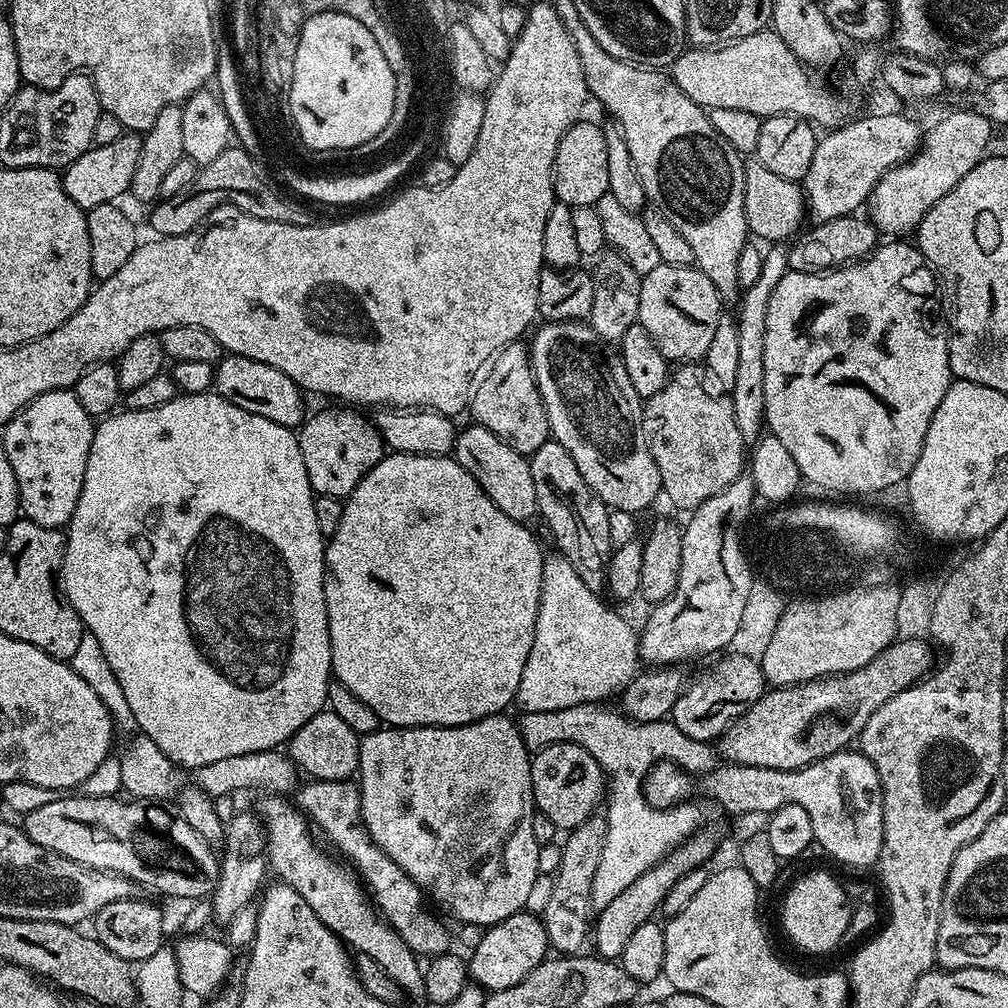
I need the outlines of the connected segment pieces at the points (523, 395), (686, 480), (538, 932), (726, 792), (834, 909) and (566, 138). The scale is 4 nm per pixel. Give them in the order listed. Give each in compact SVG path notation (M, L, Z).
M520 342L507 344L496 353L490 367L475 385L474 395L470 401L470 413L472 412L471 419L475 423L486 426L486 430L498 434L498 438L502 438L506 446L514 446L514 450L531 454L550 439L550 433L548 412L544 409L532 373L532 358L529 349L525 345L523 348L522 345Z
M670 382L654 398L644 404L644 431L648 449L658 466L663 495L676 508L691 510L702 506L706 498L714 498L726 486L730 486L745 471L746 446L738 426L734 422L734 406L727 395L711 396L704 388L691 388L688 384Z
M531 910L516 912L510 918L483 929L483 936L477 949L467 957L468 975L488 992L506 990L518 986L534 966L541 964L549 955L546 926L541 917Z
M859 750L835 752L806 765L805 768L795 768L792 772L734 763L724 767L728 768L721 767L707 773L706 780L709 794L730 815L748 816L751 812L771 814L784 804L797 804L802 806L802 810L806 810L806 814L810 814L810 822L814 826L814 840L822 844L829 857L832 855L838 863L849 864L852 868L868 868L871 864L873 867L879 861L884 837L882 782L878 778L878 770L874 770L874 762L870 762L870 758L866 758L863 752Z
M808 872L789 886L788 893L784 896L784 905L780 908L780 916L784 919L784 928L788 931L789 938L798 947L805 948L808 952L828 952L839 946L840 939L847 937L847 924L851 920L853 909L839 879L835 880L828 872Z
M588 118L577 120L566 134L562 134L562 142L558 142L558 154L554 158L552 167L552 189L556 191L556 200L567 204L569 208L581 208L582 206L595 206L599 198L608 192L608 169L606 163L606 138L603 127L598 123L591 124Z

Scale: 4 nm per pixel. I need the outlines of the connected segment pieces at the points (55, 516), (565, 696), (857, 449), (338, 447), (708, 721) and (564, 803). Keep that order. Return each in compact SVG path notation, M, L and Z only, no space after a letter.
M67 388L34 398L9 424L3 425L6 458L14 466L20 511L27 519L47 528L63 529L67 525L82 494L93 431L93 417L82 410L75 391Z
M559 554L545 555L544 565L542 566L542 594L540 595L540 609L538 610L538 622L534 626L534 646L530 646L530 658L526 658L526 666L522 669L522 682L518 682L518 690L516 691L515 703L521 704L524 712L541 712L542 710L566 710L566 706L580 706L582 704L598 704L608 702L619 697L624 691L624 687L637 676L641 671L642 661L640 659L640 643L638 641L637 629L632 629L618 613L612 608L607 608L600 601L601 597L597 593L590 590L590 586L586 586L586 582L582 582L582 578L578 578L578 570L574 570L574 566L568 559Z
M884 242L877 247L871 256L846 264L842 268L833 268L826 272L794 272L788 271L774 286L770 294L772 310L770 313L770 344L766 348L766 356L770 363L766 366L766 374L770 377L766 382L766 414L764 422L767 431L786 450L790 450L790 458L798 466L801 477L828 492L845 492L846 495L871 497L873 493L885 490L896 482L907 480L914 470L914 462L922 454L922 442L926 438L926 430L930 430L930 418L934 418L934 410L946 398L946 390L953 382L948 357L948 338L950 328L940 321L940 300L942 304L942 288L932 265L915 243Z
M348 406L336 407L340 408L324 408L321 410L321 412L314 413L313 416L311 413L311 415L305 419L304 423L300 425L298 429L298 439L300 441L300 449L302 450L302 462L306 462L306 474L310 478L310 486L312 487L313 493L315 493L316 496L338 496L341 498L346 498L358 486L358 482L361 480L361 478L364 477L368 471L370 471L372 467L377 464L377 462L379 462L379 460L384 459L386 455L386 445L384 439L380 436L379 430L376 429L375 423L373 423L369 417L367 420L367 418L360 413L363 411L353 410Z
M735 654L724 655L719 657L721 660L713 668L706 669L693 684L692 681L689 683L672 707L672 723L678 726L678 730L682 730L682 734L695 740L715 741L732 721L737 720L751 704L758 702L758 698L766 691L764 671L755 659Z
M555 744L554 746L546 746L542 751L532 756L532 798L535 807L542 814L546 814L546 818L550 818L550 822L554 822L557 829L571 830L582 822L586 822L599 808L606 796L606 773L596 759L590 754L586 754L586 750L582 750L582 746L574 746L573 744Z

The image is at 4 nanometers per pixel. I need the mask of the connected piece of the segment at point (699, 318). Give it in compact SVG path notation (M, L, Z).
M660 263L654 270L642 276L640 282L640 314L638 323L654 338L654 346L670 362L676 360L703 361L714 330L722 315L720 291L695 266L670 266Z

